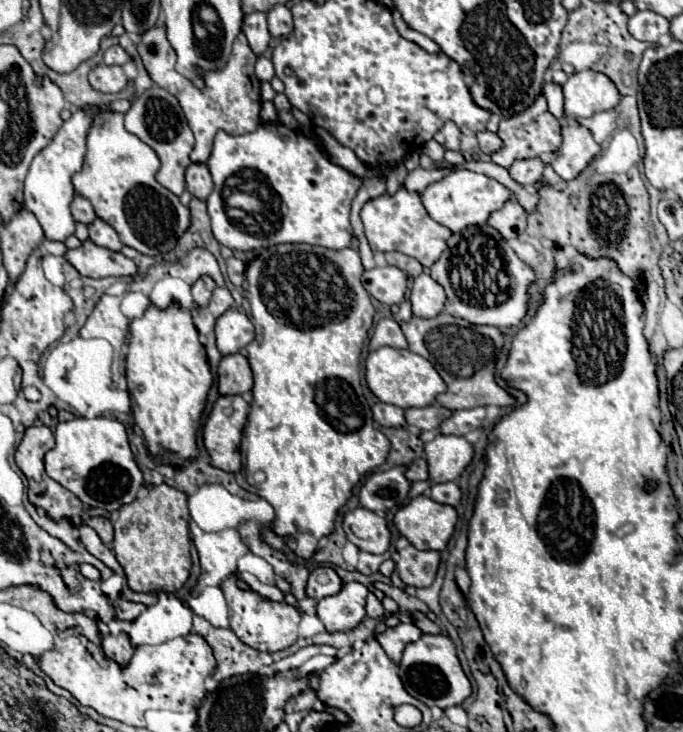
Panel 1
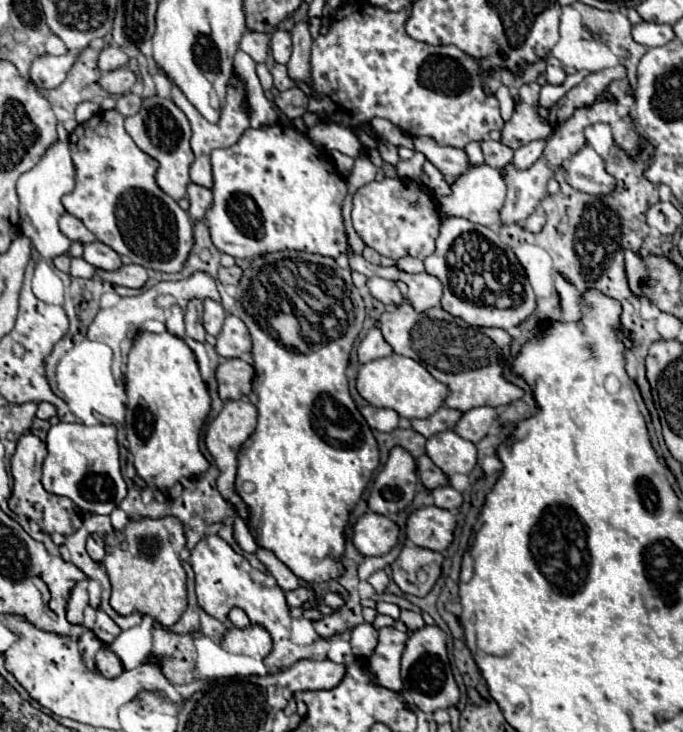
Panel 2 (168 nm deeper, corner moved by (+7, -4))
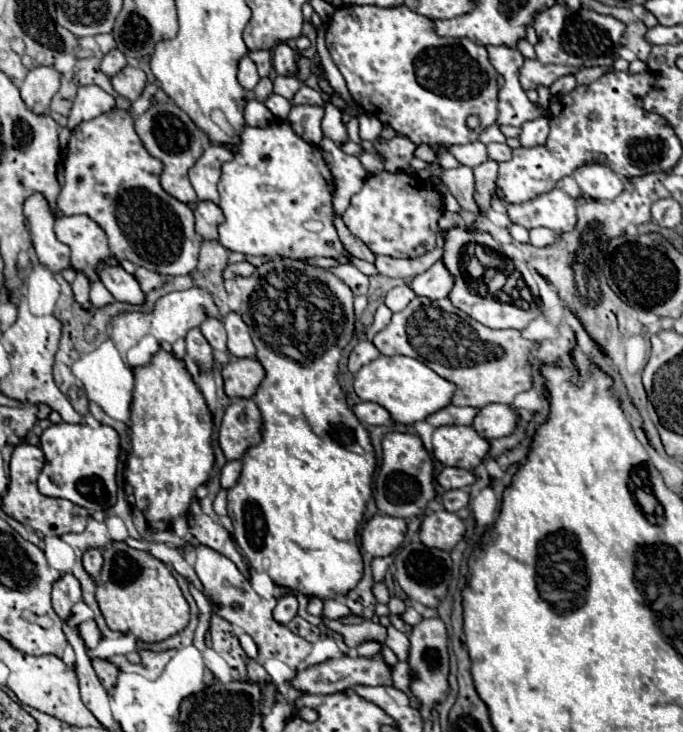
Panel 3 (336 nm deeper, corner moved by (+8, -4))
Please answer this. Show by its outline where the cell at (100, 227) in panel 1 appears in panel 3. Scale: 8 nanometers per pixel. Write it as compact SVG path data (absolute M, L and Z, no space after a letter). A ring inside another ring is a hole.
M100 262L98 276L116 300L128 302L128 304L142 304L144 302L144 292L140 290L138 282L122 266L118 266L118 264L112 266L112 264Z

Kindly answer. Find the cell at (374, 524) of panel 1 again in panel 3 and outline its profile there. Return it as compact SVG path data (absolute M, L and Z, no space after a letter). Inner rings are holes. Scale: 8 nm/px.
M376 514L362 530L362 548L372 556L392 554L406 536L406 522L402 518Z

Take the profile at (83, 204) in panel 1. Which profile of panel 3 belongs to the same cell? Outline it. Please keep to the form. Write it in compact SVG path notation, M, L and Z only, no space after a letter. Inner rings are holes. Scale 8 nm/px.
M60 216L56 218L54 232L60 242L68 244L72 250L72 268L80 268L90 280L96 280L96 266L100 260L108 264L118 264L118 260L108 250L104 232L88 216Z

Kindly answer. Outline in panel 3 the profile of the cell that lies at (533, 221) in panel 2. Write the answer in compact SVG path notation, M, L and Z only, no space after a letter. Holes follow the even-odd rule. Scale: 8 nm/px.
M532 228L530 230L530 244L534 246L550 246L556 238L556 232L554 230L548 230L548 228Z

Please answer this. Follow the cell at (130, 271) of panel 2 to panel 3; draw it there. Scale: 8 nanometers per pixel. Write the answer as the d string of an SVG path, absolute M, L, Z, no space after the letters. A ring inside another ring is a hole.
M136 268L134 278L138 280L138 284L140 284L140 288L144 292L150 292L150 290L154 290L154 288L164 284L164 276L158 276L158 274L154 274L154 272L146 270L146 268Z

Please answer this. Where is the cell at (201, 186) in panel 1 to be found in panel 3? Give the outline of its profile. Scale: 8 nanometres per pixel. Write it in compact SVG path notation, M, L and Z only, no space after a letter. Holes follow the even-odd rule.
M198 200L198 202L196 202L194 216L196 216L196 232L198 232L204 240L208 240L208 238L218 238L216 228L218 228L218 224L224 220L224 216L220 214L220 208L218 208L214 202Z

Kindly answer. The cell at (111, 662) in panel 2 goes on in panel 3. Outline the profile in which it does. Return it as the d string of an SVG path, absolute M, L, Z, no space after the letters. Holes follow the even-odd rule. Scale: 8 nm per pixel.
M92 660L92 666L94 666L94 670L96 670L96 676L100 678L100 682L102 682L102 686L106 688L106 690L110 690L110 688L114 688L114 684L116 684L116 678L118 678L118 668L112 664L112 662L108 662L108 660Z

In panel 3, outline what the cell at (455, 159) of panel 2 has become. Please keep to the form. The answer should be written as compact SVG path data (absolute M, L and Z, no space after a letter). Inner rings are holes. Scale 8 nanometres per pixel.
M430 162L428 168L420 170L418 176L422 180L430 180L432 176L438 176L450 190L450 194L458 200L458 204L468 210L468 212L478 212L476 202L472 202L472 190L474 190L474 176L472 168L468 166L458 166L452 170L446 170L440 166L440 162Z

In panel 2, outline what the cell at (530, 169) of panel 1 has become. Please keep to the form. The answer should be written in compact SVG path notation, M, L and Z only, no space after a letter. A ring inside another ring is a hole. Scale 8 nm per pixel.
M533 140L533 142L525 144L525 146L519 146L519 148L515 150L513 164L515 164L519 170L529 168L533 162L537 162L537 158L541 156L541 152L543 152L545 144L547 144L545 140Z

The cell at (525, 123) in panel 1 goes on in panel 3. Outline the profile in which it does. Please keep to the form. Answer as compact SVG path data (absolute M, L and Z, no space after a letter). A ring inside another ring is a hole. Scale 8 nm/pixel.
M554 4L552 8L538 14L534 28L540 36L540 44L536 46L536 60L526 60L520 68L520 84L524 90L536 88L538 84L550 86L556 78L574 74L578 68L612 66L618 58L618 46L624 32L624 24L612 16L602 16L584 8L570 12L560 4Z

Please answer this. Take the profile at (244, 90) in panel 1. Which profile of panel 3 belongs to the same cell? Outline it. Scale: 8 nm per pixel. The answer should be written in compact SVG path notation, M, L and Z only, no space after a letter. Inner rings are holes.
M206 142L204 154L190 168L190 182L198 194L198 200L218 202L216 184L220 178L220 166L232 160L232 148L234 148L232 144Z

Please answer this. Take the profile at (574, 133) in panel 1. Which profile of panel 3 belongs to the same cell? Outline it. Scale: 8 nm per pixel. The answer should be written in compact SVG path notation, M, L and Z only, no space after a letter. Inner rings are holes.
M600 162L582 164L574 172L574 180L582 188L582 194L594 200L614 200L624 190L618 174Z

